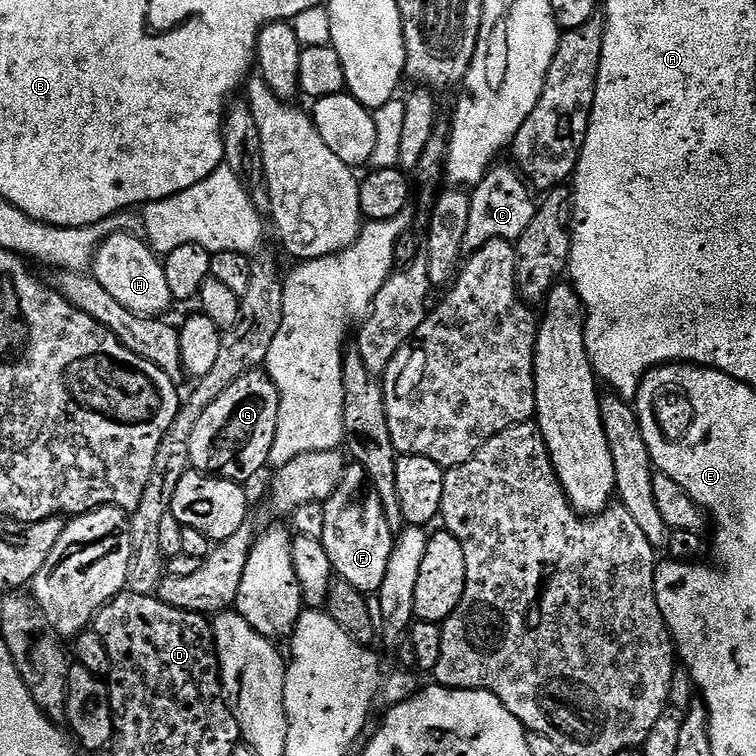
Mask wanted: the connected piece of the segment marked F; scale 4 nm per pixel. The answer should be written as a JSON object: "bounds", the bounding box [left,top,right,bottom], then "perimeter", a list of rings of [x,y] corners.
{"bounds":[320,463,394,594],"perimeter":[[[349,463],[345,467],[344,477],[338,486],[338,490],[334,490],[334,494],[330,494],[330,498],[323,501],[323,506],[325,522],[323,523],[320,540],[324,544],[326,554],[332,563],[333,573],[360,592],[365,594],[379,593],[382,578],[386,578],[386,565],[390,563],[390,554],[394,543],[394,529],[386,518],[386,510],[382,510],[382,498],[376,487],[370,482],[366,470],[362,470],[360,464]]]}

